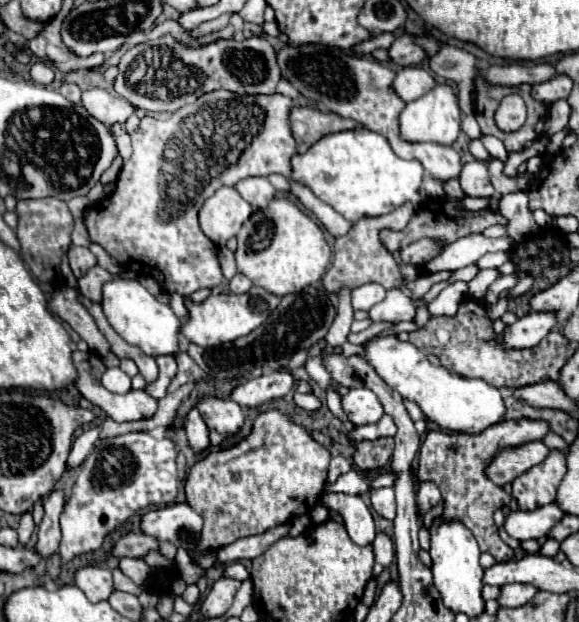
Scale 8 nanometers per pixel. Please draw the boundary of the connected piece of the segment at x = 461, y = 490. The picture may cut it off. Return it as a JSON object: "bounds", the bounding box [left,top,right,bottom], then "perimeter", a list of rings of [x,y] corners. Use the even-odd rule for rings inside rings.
{"bounds":[417,420,549,562],"perimeter":[[[505,420],[501,424],[489,426],[479,436],[469,434],[457,434],[457,432],[443,432],[443,430],[431,430],[427,438],[421,444],[419,450],[419,468],[417,468],[417,480],[425,482],[431,480],[439,486],[443,496],[443,518],[447,520],[459,520],[463,522],[479,542],[481,552],[489,552],[497,562],[513,560],[515,552],[499,538],[499,528],[493,522],[495,510],[507,506],[511,502],[511,496],[497,484],[493,484],[485,476],[485,468],[491,464],[491,460],[505,448],[523,446],[535,440],[543,440],[549,432],[549,424],[541,420]],[[457,444],[457,450],[451,450],[451,446]]]}

